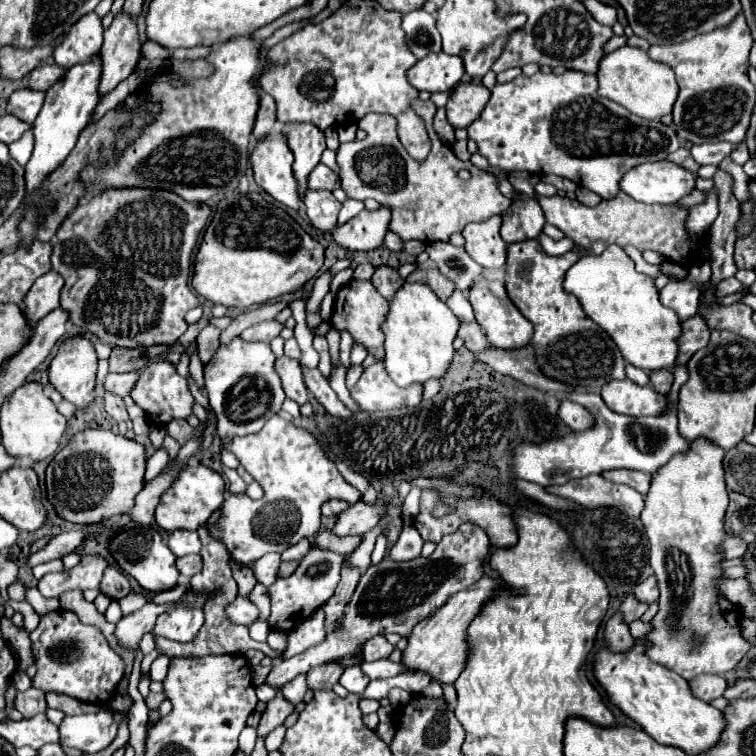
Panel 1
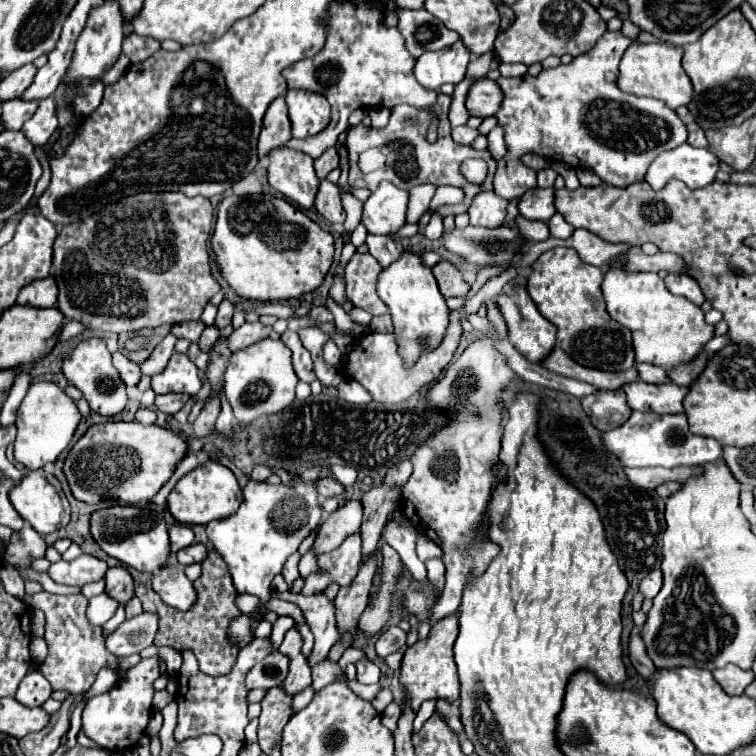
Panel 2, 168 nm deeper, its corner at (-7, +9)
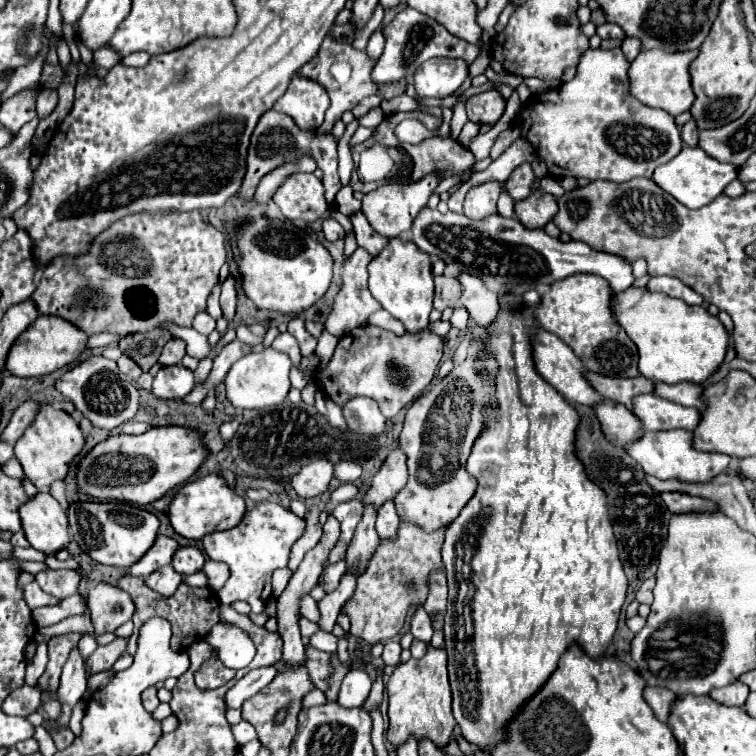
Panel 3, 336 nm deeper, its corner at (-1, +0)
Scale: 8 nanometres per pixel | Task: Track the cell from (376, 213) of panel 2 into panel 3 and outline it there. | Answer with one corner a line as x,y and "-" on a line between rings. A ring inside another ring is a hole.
426,176
424,180
420,180
420,184
404,184
404,186
396,186
396,184
384,184
378,190
370,192
364,196
362,200
362,214
368,218
370,226
384,238
398,238
400,234
408,232
412,228
414,218
418,216
418,212
426,206
430,194
434,192
434,188
438,186
440,180
436,180
436,176

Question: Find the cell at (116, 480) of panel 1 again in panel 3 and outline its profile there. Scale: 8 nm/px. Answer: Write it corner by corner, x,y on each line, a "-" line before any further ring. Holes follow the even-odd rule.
160,426
150,428
144,434
132,436
132,434
114,434
102,442
98,442
78,464
76,470
76,488
80,494
90,496
96,502
108,502
108,500
122,500
132,504
150,504
158,498
162,498
168,490
174,486
186,482
196,468
206,460
206,448
200,444
200,438
196,432
182,428
182,426

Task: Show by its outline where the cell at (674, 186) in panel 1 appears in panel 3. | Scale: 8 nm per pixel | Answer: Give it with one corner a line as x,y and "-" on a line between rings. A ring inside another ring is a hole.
682,148
678,156
674,156
670,162
658,166
652,174
652,180
656,186
660,186
664,192
674,196
678,202
682,202
688,208
702,208
704,204
712,202
718,194
722,194
724,186
732,182
738,176
738,170
732,164
722,164
714,158
710,158
702,148

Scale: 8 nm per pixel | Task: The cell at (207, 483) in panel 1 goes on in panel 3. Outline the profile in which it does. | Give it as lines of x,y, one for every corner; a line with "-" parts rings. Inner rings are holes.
206,474
192,482
186,482
176,492
176,496
172,498
170,508
168,508
168,518
170,518
170,524
176,530
176,534
190,538
190,540
200,540
206,534
234,528
242,520
244,512
246,512
244,498
238,496
232,488
228,488
228,484
222,476

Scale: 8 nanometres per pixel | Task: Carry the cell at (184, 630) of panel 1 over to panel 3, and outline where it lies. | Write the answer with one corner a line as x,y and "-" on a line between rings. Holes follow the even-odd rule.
172,566
158,568
156,572
152,572
152,576
146,578
146,586
166,598
170,598
180,584
182,584
182,576

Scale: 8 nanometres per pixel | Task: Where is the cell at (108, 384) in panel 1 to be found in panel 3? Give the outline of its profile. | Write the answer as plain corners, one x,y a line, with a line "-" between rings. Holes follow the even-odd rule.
172,338
170,342
166,342
166,346
164,346
158,362
160,362
162,366
174,366
174,364
178,364
178,362
184,358
184,354
186,354
184,348
186,348
184,340

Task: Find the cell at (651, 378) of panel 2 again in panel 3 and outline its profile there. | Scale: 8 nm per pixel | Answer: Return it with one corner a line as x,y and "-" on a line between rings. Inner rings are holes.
656,382
654,384
654,394
672,402
678,402
682,406
692,406
702,410
704,402
702,402
702,386
700,384
664,384
664,382

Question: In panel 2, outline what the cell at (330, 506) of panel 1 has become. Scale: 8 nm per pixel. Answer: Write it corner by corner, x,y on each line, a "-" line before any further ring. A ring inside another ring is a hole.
320,477
316,481
316,489
318,489
318,495
322,499
328,499
328,497
336,497
344,491
344,487
334,479
334,477

